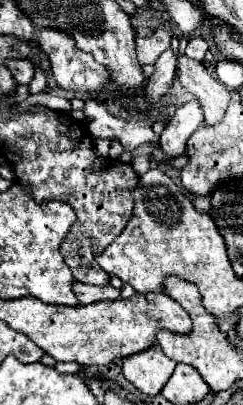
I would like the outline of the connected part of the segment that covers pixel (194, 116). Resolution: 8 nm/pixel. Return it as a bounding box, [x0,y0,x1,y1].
[160,98,204,156]

